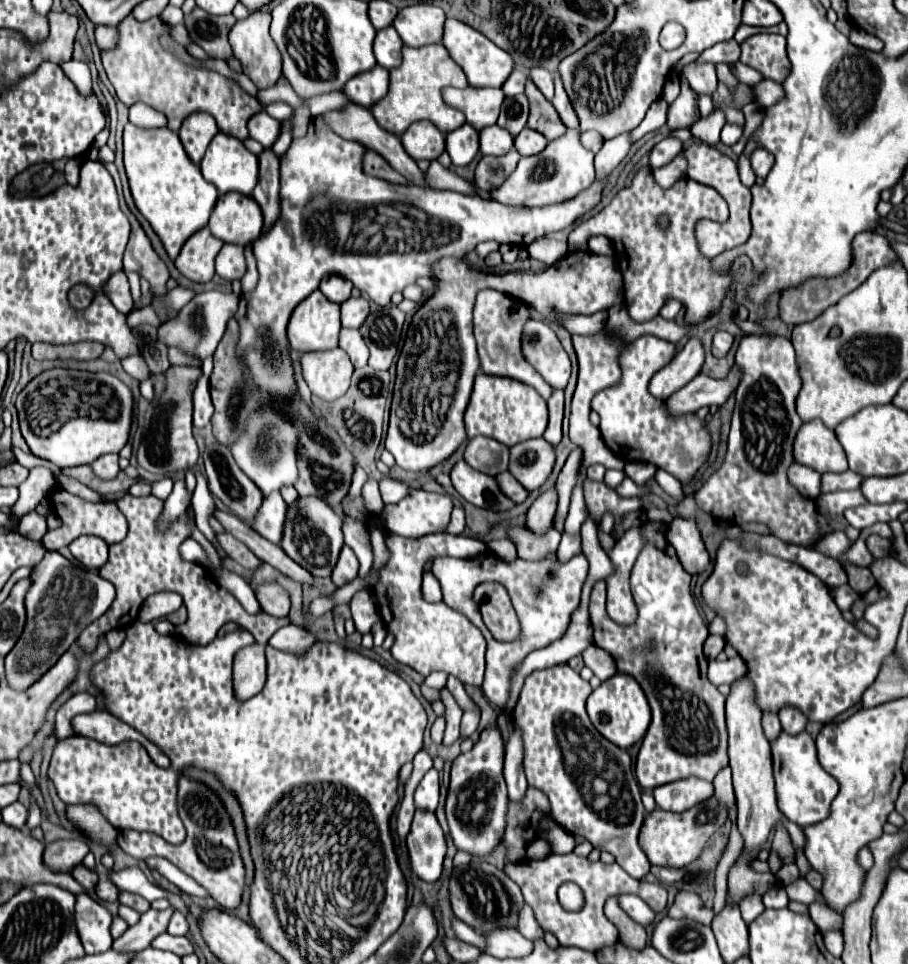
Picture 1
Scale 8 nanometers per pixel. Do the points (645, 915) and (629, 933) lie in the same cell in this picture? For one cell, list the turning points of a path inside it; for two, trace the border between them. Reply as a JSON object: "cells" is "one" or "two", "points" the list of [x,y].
{"cells":"two","points":[[619,894],[621,909],[624,909],[624,912],[634,922],[645,927]]}

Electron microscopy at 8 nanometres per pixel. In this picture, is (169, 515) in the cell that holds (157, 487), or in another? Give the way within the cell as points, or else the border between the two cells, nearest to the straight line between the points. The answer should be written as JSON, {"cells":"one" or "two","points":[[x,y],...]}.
{"cells":"two","points":[[164,501],[166,501],[168,499],[168,496],[170,496],[170,494],[172,493],[174,479]]}

